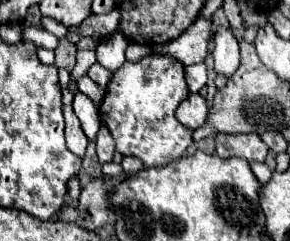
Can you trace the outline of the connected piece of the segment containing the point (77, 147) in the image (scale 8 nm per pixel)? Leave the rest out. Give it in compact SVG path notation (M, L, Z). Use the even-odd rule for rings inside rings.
M58 69L58 75L60 75L60 85L62 85L62 103L64 103L64 119L66 119L66 145L74 155L84 157L88 137L84 135L80 121L72 111L72 97L74 95L68 91L68 77L70 75L66 69Z

